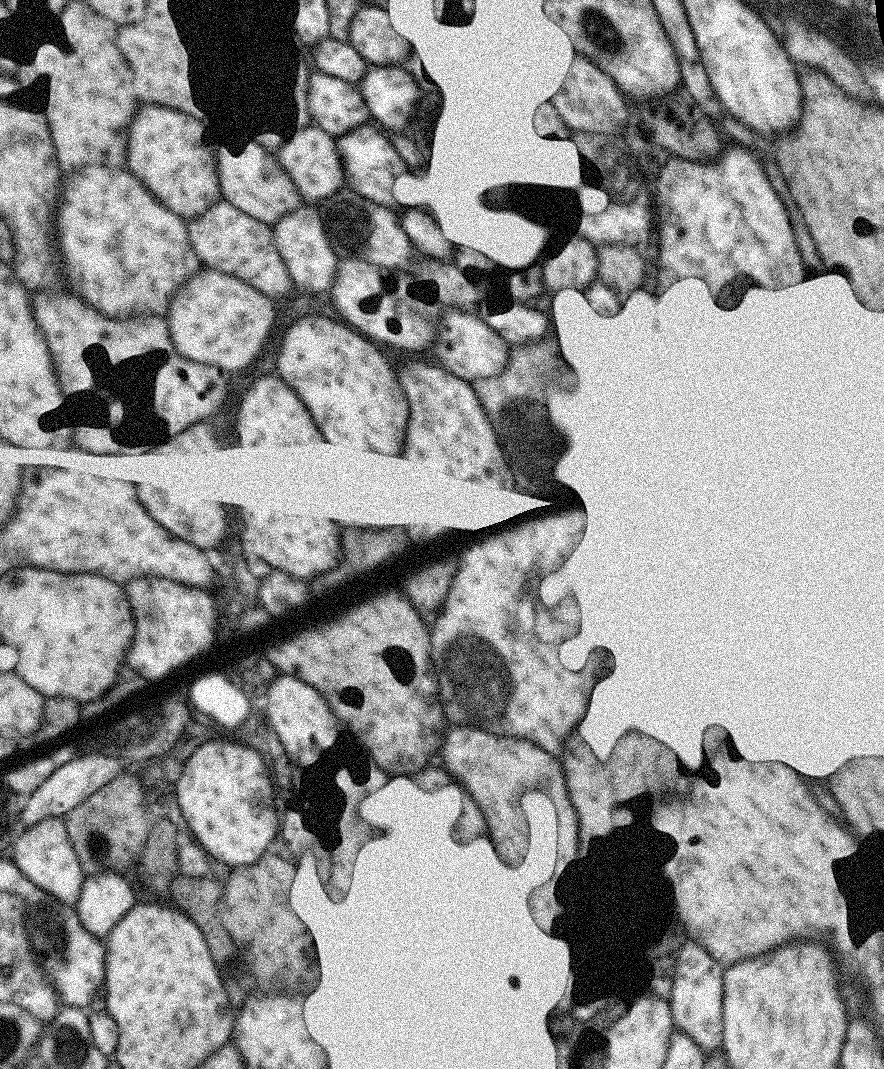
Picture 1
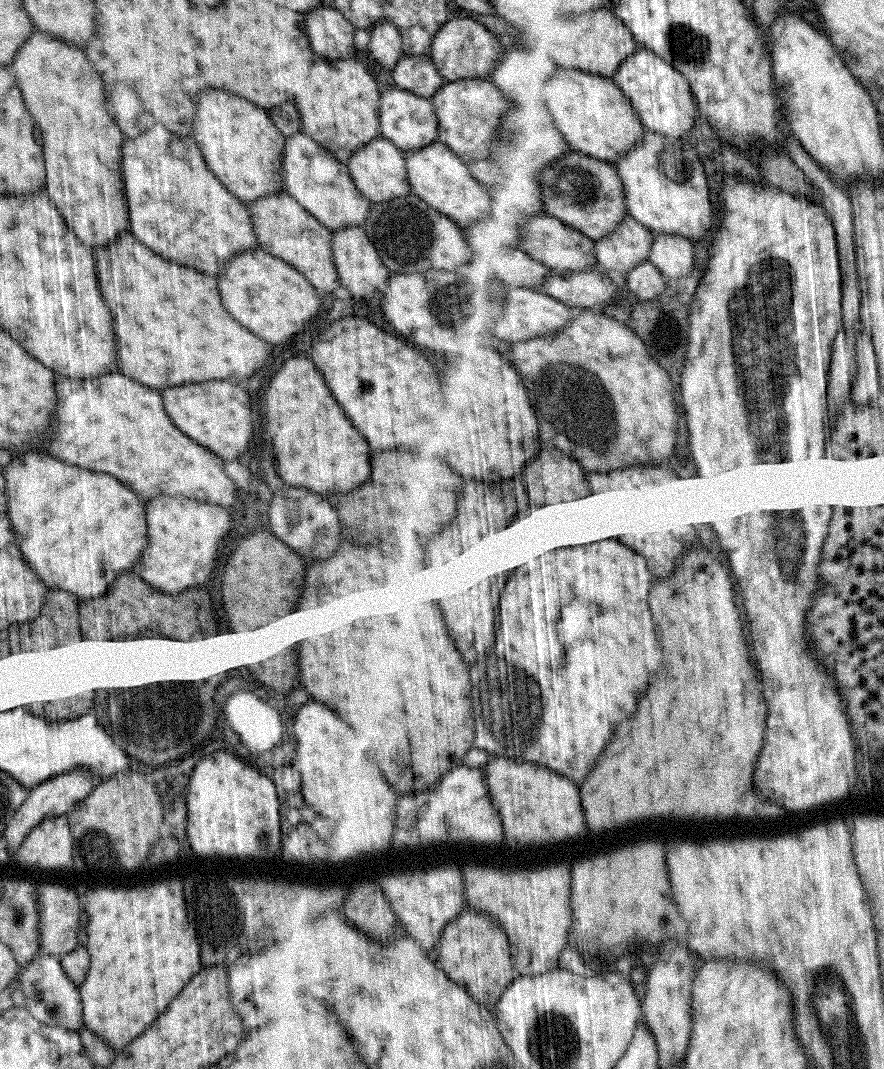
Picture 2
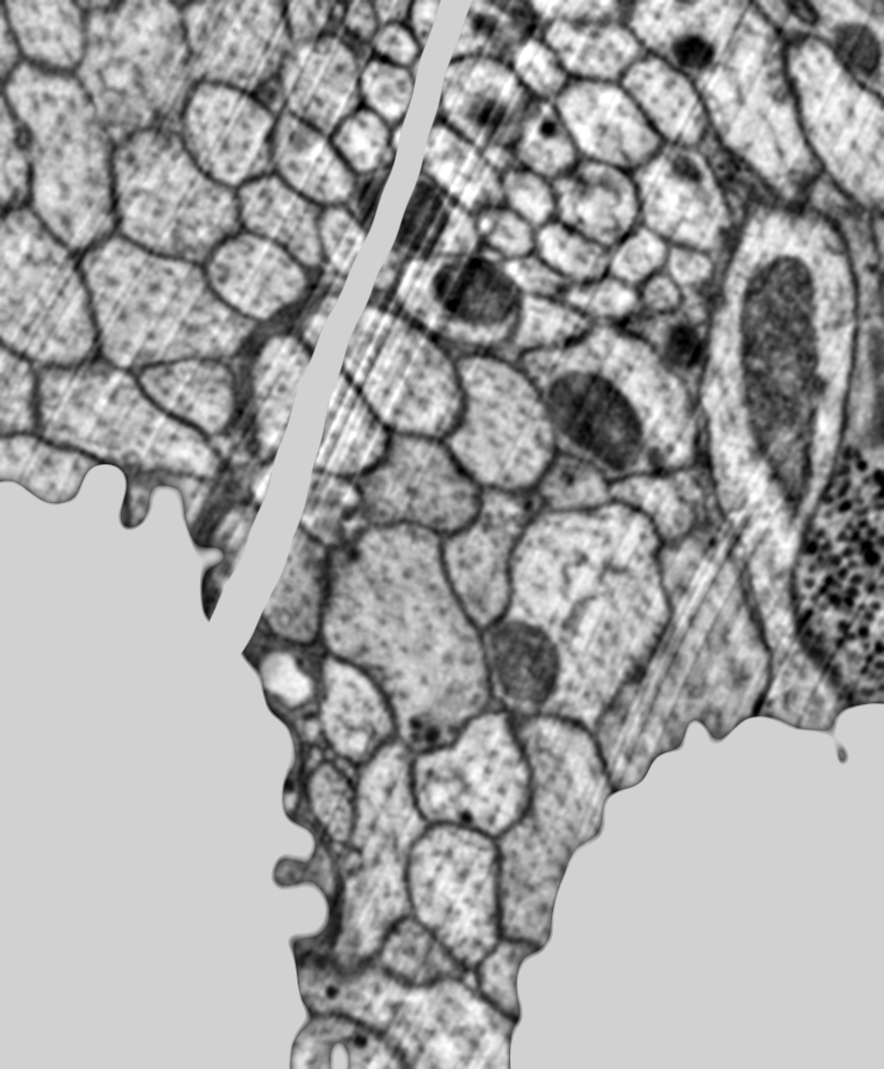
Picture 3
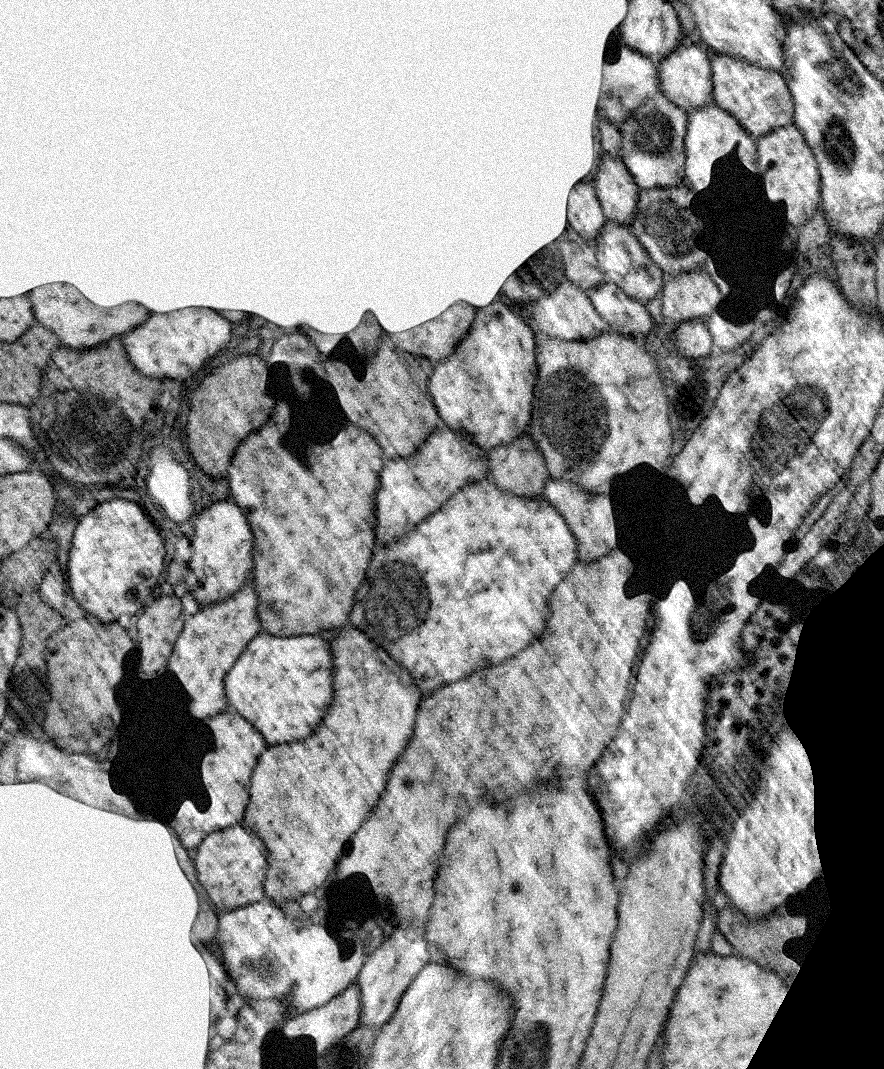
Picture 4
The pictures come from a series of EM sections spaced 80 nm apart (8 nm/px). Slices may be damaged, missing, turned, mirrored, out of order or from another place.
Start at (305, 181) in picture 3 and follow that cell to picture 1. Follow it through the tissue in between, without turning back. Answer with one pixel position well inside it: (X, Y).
(252, 178)

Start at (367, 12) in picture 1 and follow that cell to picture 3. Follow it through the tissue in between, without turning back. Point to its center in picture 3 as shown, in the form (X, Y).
(469, 26)

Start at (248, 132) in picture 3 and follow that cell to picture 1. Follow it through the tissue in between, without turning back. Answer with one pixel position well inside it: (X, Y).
(176, 155)

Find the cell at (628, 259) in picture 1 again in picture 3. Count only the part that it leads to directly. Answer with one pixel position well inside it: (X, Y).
(691, 268)

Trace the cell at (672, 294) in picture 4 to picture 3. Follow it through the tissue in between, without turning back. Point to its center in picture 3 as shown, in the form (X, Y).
(643, 254)

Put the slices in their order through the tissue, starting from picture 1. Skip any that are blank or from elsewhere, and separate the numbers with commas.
1, 4, 2, 3

